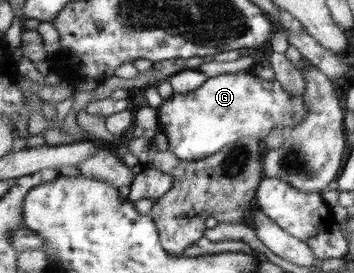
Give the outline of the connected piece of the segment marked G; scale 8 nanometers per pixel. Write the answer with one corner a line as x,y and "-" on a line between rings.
250,70
210,77
190,93
174,93
158,107
158,126
166,135
169,150
181,160
196,161
214,156
232,142
244,138
263,141
274,127
283,127
285,136
306,116
303,95
292,97
272,79
263,81

